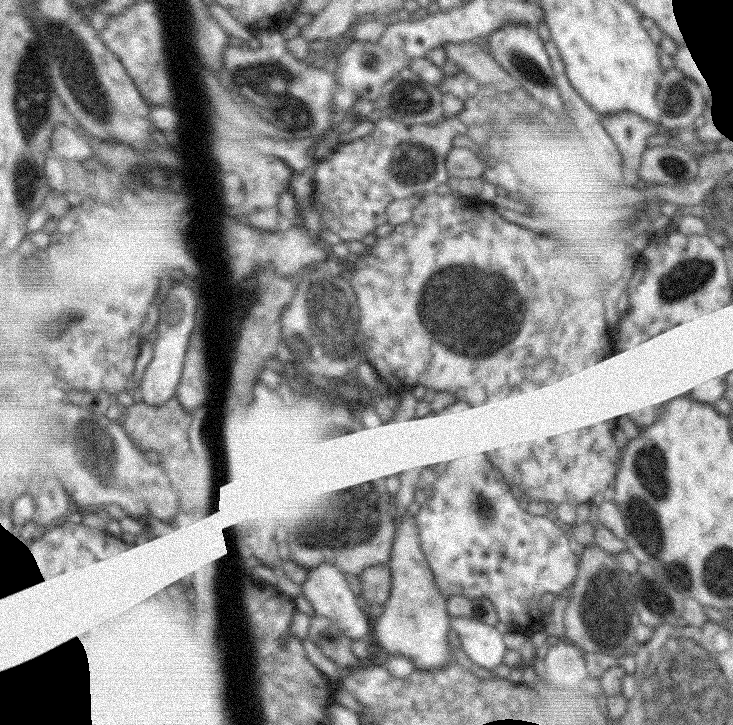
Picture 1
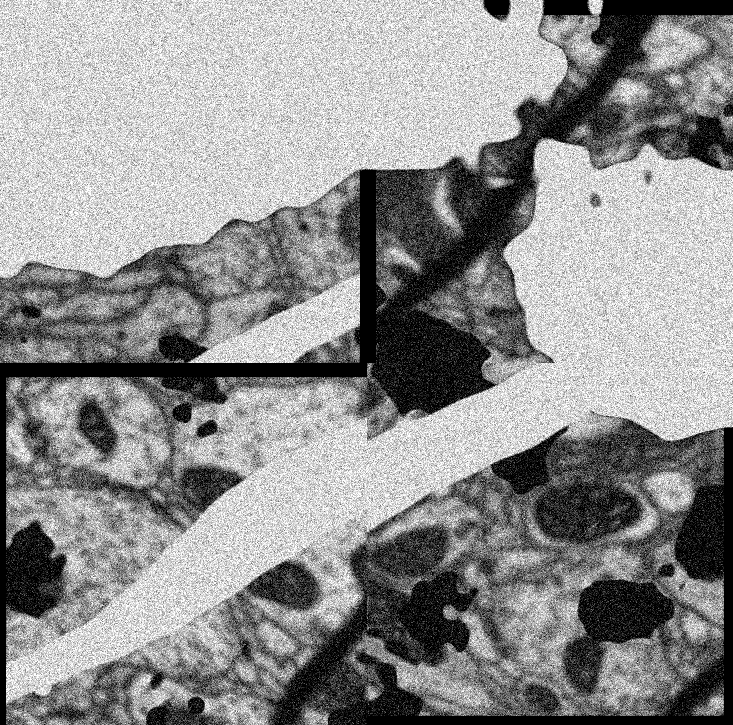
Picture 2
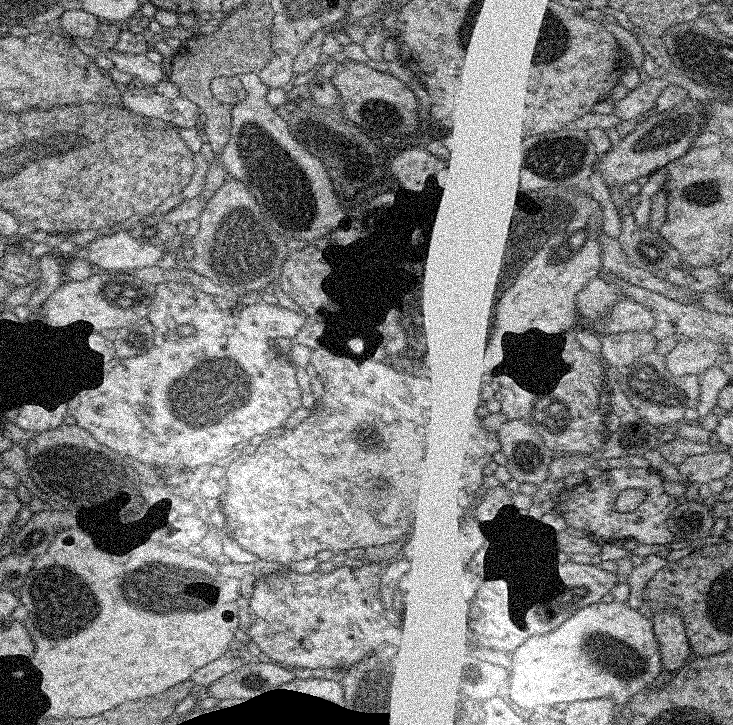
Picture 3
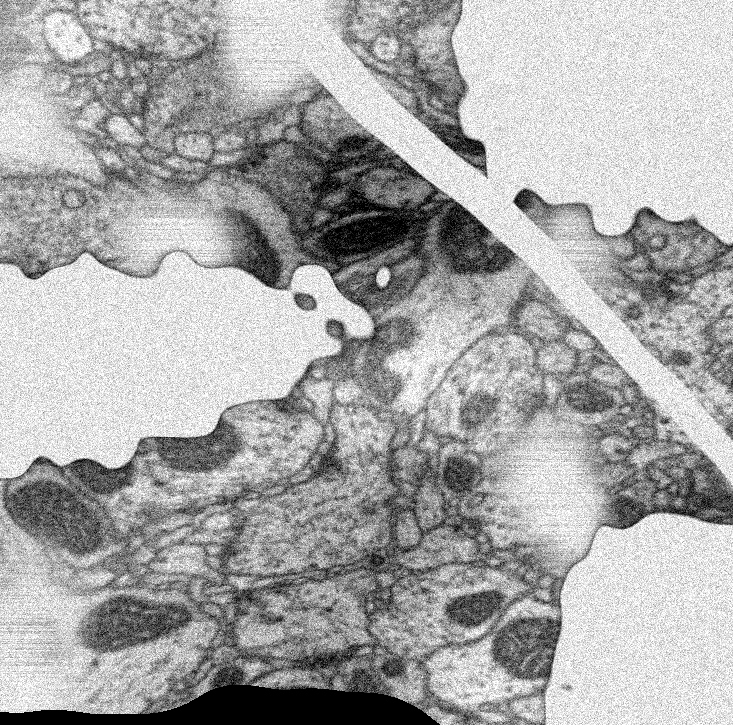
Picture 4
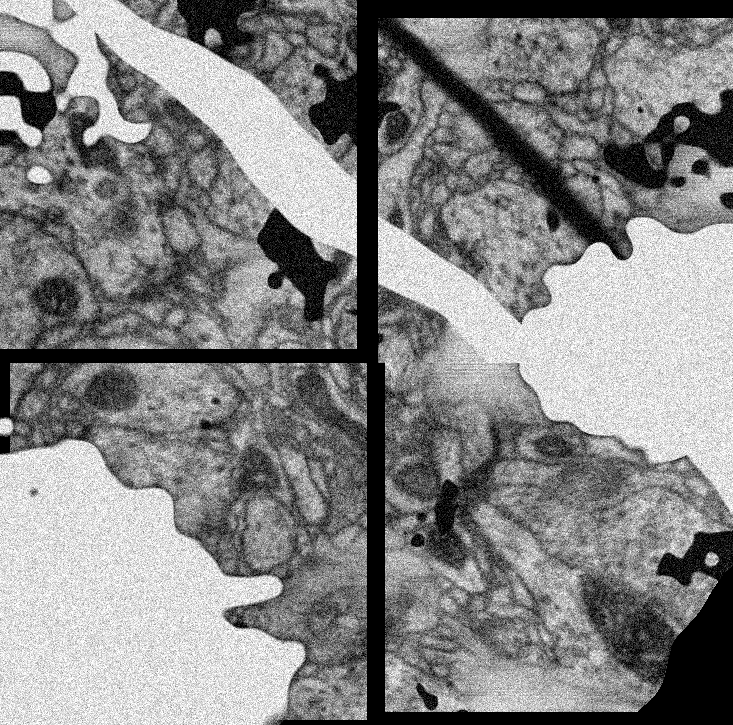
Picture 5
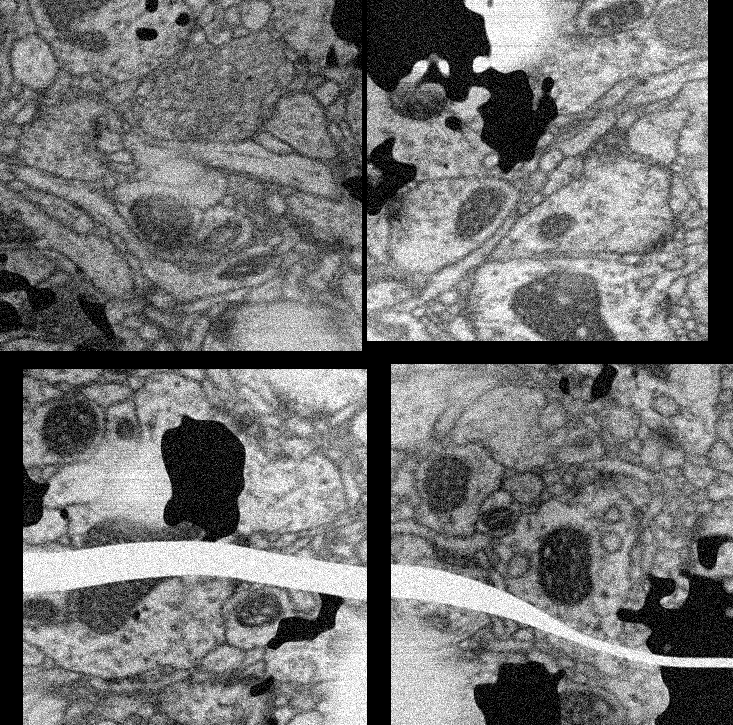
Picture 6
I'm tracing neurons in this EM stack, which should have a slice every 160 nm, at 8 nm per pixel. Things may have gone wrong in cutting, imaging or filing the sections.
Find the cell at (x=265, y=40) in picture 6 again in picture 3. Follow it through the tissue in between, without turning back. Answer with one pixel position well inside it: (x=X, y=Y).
(x=243, y=41)

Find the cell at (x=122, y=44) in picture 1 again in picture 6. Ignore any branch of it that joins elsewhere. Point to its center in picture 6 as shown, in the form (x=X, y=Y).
(x=619, y=204)

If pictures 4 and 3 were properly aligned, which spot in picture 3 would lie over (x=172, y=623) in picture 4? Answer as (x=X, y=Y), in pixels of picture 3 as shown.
(x=190, y=604)

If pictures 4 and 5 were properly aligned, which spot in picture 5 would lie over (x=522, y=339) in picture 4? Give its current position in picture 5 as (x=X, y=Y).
(x=213, y=215)

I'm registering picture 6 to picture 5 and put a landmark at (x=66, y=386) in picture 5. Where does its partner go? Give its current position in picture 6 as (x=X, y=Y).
(x=538, y=172)

